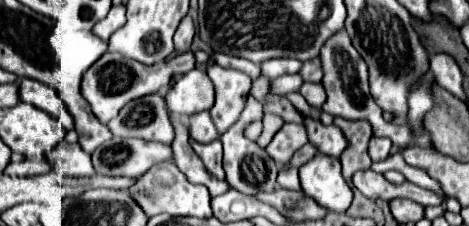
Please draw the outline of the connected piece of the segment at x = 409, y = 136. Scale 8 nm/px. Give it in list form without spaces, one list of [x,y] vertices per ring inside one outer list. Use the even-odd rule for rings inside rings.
[[[346,30],[336,32],[334,36],[330,36],[320,52],[320,60],[322,60],[322,68],[324,68],[324,78],[322,84],[326,88],[328,100],[322,106],[322,112],[328,112],[332,116],[340,116],[344,120],[368,120],[372,124],[374,136],[384,136],[390,138],[396,146],[400,148],[424,148],[424,150],[436,150],[434,142],[432,142],[432,134],[424,128],[422,134],[416,134],[410,126],[400,126],[396,128],[392,122],[386,122],[382,116],[382,108],[374,102],[374,98],[370,96],[369,72],[366,62],[362,60],[362,56],[356,52],[356,48],[350,42],[350,36]]]

